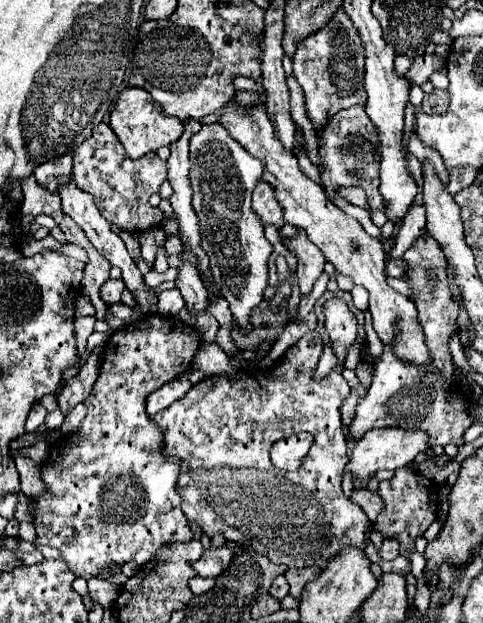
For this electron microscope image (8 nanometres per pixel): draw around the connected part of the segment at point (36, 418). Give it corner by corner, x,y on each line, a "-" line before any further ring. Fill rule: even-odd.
35,406
35,408
29,412
29,418
27,418
27,432
35,432
35,430
43,424
45,414
47,414
47,410
45,410
45,408

